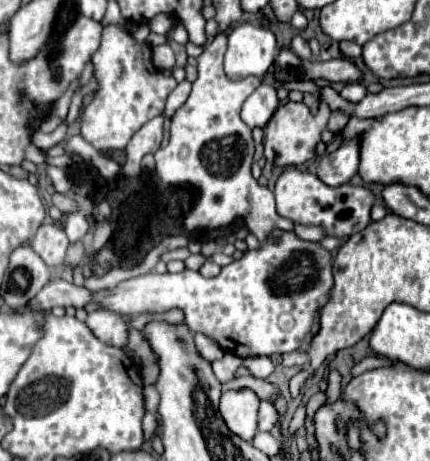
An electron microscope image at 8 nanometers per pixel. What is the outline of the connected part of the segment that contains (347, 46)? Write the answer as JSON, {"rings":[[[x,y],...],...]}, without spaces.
{"rings":[[[341,41],[339,43],[339,49],[341,49],[341,53],[347,59],[357,59],[361,55],[361,47],[357,43],[353,43],[353,41]]]}

